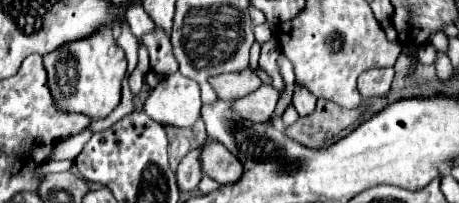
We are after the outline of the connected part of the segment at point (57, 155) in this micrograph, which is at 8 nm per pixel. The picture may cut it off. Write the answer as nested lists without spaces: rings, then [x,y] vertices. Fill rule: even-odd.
[[[85,129],[66,141],[56,143],[48,161],[74,160],[92,135],[93,133],[89,129]]]

